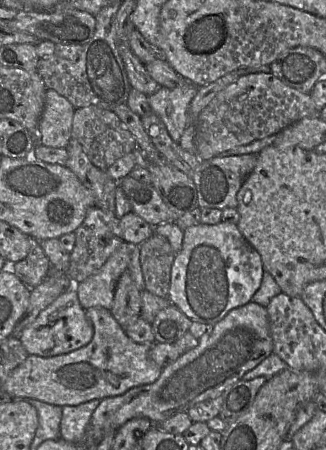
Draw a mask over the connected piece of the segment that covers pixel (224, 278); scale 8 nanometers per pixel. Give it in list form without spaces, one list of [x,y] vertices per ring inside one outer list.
[[[221,221],[215,225],[199,223],[184,230],[183,246],[171,268],[168,299],[192,322],[213,326],[229,311],[249,303],[261,285],[264,273],[260,254],[239,232],[237,225]]]

